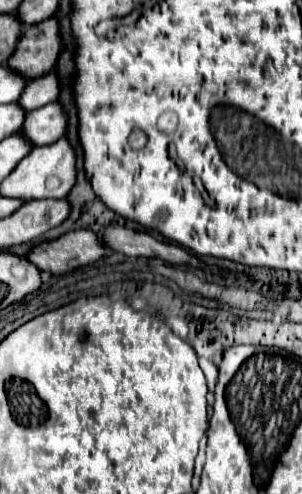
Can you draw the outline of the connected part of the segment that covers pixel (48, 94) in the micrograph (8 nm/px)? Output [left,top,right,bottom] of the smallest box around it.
[16,73,58,111]

